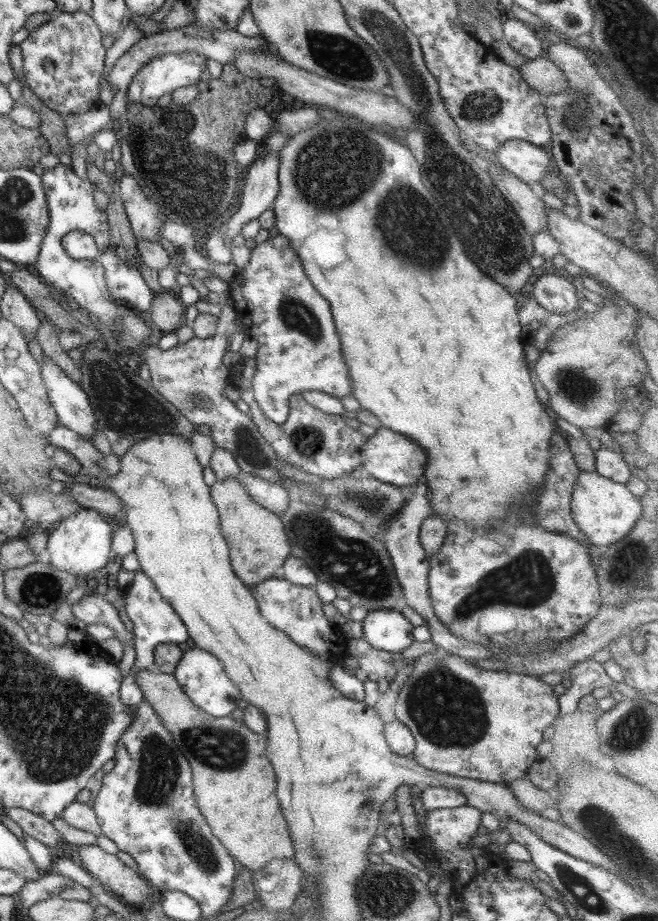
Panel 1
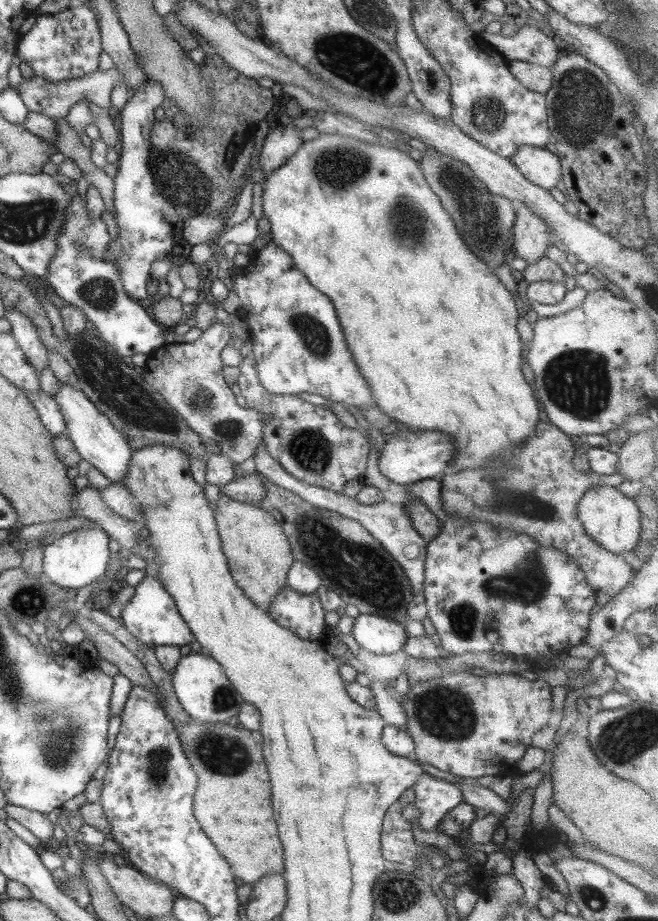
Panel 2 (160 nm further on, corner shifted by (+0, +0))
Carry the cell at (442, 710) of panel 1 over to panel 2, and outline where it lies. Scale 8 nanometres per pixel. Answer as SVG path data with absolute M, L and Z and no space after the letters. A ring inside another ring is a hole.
M465 671L450 672L408 686L404 700L399 702L406 714L407 733L414 743L411 758L463 778L516 776L516 762L531 747L533 733L548 725L547 720L552 715L550 691L545 682L526 680L522 674L487 674L481 678Z

